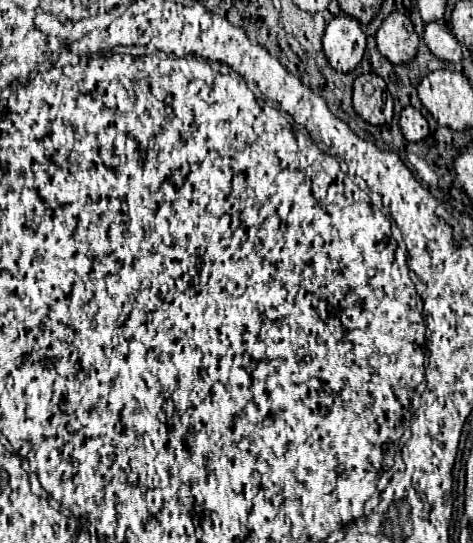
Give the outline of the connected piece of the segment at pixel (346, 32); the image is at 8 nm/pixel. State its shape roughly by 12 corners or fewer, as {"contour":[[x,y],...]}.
{"contour":[[338,16],[324,34],[336,72],[360,64],[366,36],[354,18]]}

